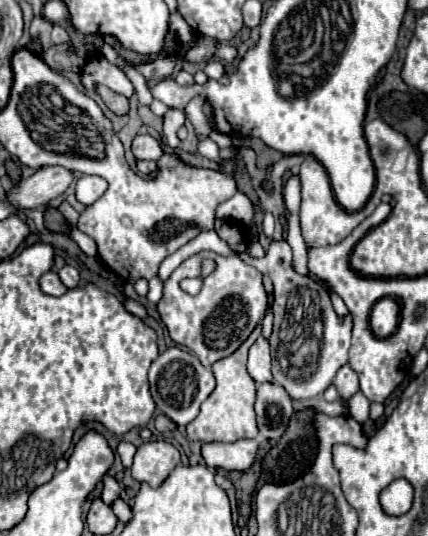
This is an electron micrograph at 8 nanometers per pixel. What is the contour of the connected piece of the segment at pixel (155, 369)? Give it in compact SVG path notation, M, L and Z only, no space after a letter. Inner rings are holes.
M178 346L168 348L164 354L160 354L152 362L150 372L148 372L148 382L150 382L150 394L152 394L156 408L162 414L166 414L172 422L176 422L178 426L186 426L188 422L192 422L198 416L200 404L214 390L212 370L204 368L192 352L186 352Z

